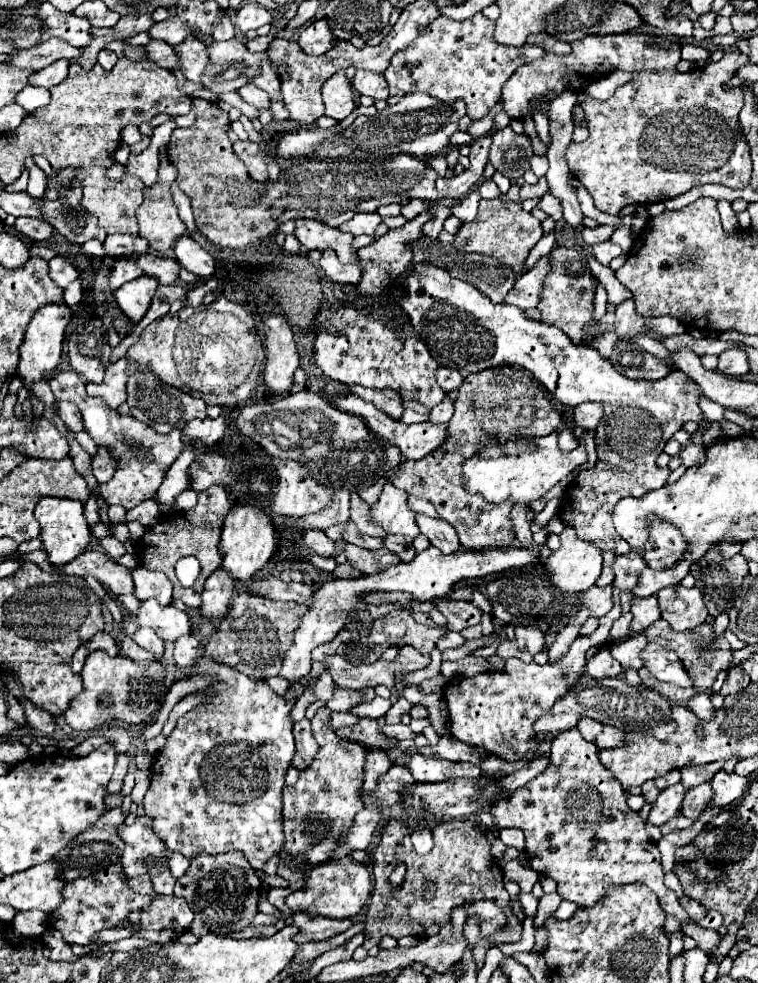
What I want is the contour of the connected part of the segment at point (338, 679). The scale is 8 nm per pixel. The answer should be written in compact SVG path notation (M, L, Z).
M327 656L325 658L327 668L333 676L333 682L341 688L347 690L363 690L363 688L375 688L379 684L387 686L389 690L395 684L395 662L387 662L387 660L377 660L373 664L359 664L353 666L349 664L345 658L341 656Z

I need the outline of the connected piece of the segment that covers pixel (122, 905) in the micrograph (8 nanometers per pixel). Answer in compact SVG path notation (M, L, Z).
M111 864L103 868L97 874L91 874L87 878L77 878L69 884L65 884L63 890L63 904L49 916L49 924L63 932L65 942L69 944L91 944L93 934L115 928L117 924L125 922L131 912L137 912L139 908L147 908L153 902L153 894L137 894L125 880L121 864Z

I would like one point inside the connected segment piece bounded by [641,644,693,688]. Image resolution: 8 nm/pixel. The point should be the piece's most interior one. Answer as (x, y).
(662, 663)

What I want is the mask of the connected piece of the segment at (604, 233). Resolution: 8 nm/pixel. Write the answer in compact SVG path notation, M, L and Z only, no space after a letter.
M597 226L597 228L583 228L581 236L585 240L585 244L593 246L597 242L601 242L603 238L609 238L613 234L613 226Z

